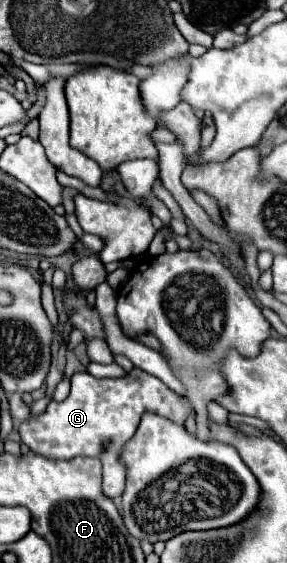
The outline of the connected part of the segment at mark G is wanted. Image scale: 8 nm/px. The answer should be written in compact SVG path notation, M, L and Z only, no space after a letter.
M133 368L123 378L95 378L87 372L71 376L71 392L63 402L49 402L47 410L19 426L21 440L35 452L51 460L71 460L75 456L99 458L103 464L103 492L109 498L121 496L125 488L119 448L135 434L143 412L155 412L183 424L193 406L169 390L159 378Z

